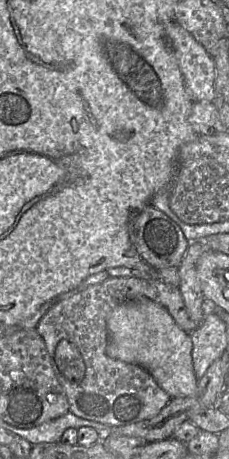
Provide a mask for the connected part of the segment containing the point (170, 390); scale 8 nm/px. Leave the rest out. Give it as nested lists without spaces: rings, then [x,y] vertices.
[[[139,297],[116,306],[108,315],[106,322],[109,334],[106,346],[107,356],[143,367],[171,398],[192,397],[196,395],[198,378],[193,368],[193,344],[191,338],[187,332],[175,323],[165,307],[149,298]]]

